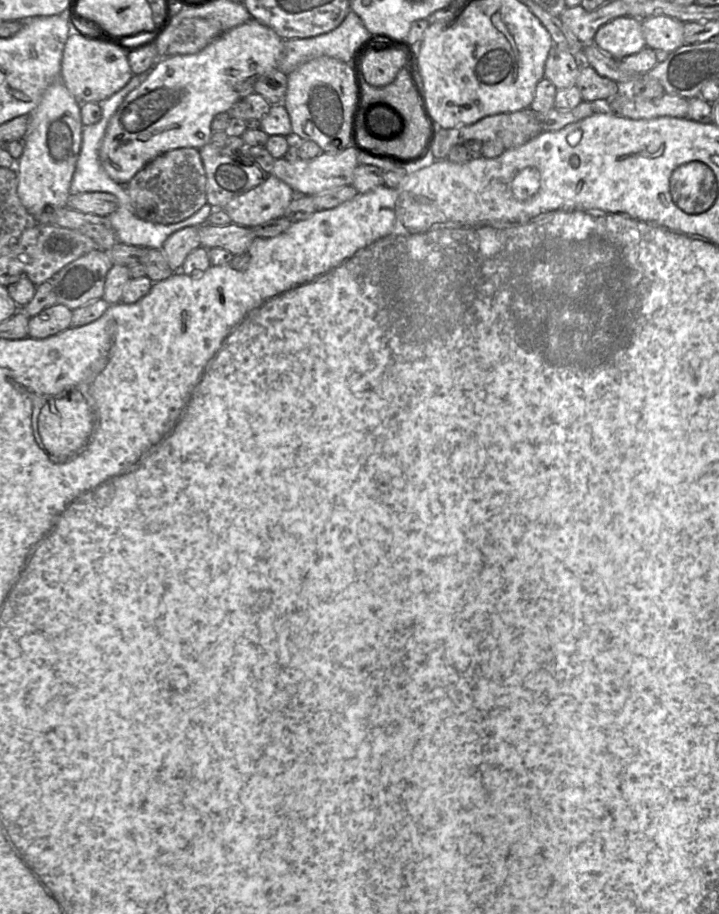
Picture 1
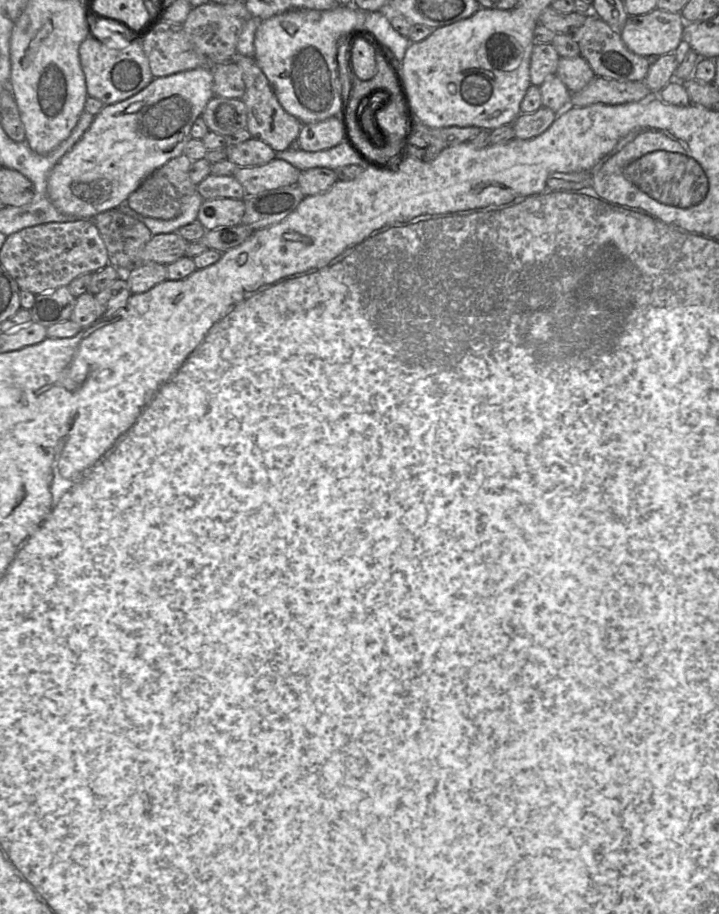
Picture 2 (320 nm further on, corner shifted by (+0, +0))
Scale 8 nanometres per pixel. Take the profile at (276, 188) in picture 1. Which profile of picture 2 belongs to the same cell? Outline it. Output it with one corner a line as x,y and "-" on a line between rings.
214,198
204,200
197,221
207,230
242,224
245,213
243,199

